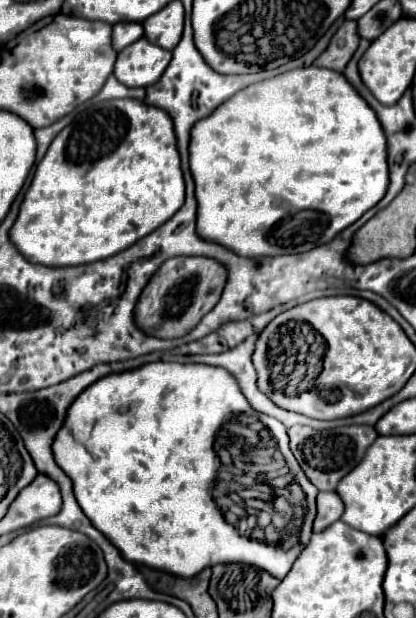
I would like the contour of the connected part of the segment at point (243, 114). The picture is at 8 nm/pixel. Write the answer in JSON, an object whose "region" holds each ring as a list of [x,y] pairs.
{"region":[[[318,66],[296,68],[286,74],[248,86],[246,90],[240,90],[238,94],[234,94],[234,98],[218,106],[214,114],[204,118],[202,122],[196,122],[190,138],[190,156],[194,156],[190,162],[190,170],[196,182],[196,198],[198,198],[198,220],[196,220],[198,234],[202,234],[202,238],[214,238],[216,242],[222,242],[224,246],[230,246],[232,250],[238,250],[238,254],[248,258],[298,254],[298,252],[308,252],[310,248],[328,244],[338,232],[354,224],[364,212],[376,206],[384,198],[390,184],[388,144],[376,112],[340,72],[318,68]]]}

